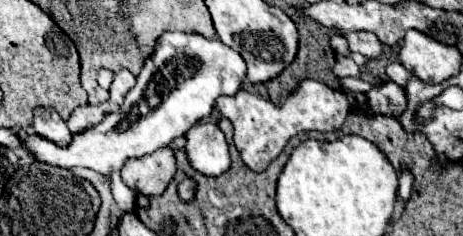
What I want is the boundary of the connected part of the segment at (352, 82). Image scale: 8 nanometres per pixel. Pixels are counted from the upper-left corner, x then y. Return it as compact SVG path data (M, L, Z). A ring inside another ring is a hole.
M347 77L345 79L340 79L341 81L341 87L345 93L350 92L368 92L370 89L372 89L377 84L371 84L368 82L363 81L362 79L355 79L353 77Z

